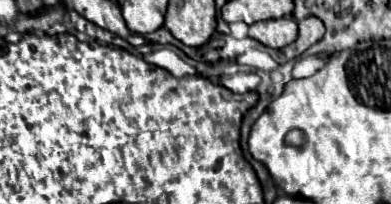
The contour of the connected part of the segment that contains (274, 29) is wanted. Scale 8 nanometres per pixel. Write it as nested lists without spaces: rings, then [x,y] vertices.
[[[281,17],[281,19],[267,19],[267,21],[257,21],[249,27],[249,37],[257,39],[259,43],[273,47],[273,49],[283,49],[297,37],[297,21],[293,17]]]

